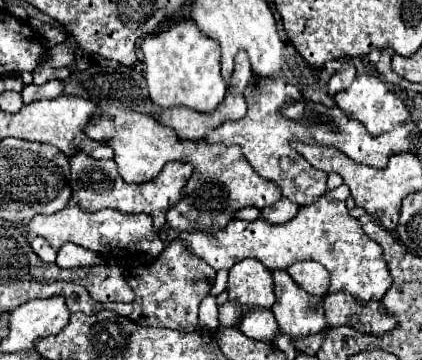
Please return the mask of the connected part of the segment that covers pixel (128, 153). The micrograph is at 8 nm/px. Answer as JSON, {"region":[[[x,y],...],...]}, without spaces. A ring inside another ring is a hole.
{"region":[[[102,105],[102,109],[102,115],[90,121],[86,133],[96,141],[104,139],[110,143],[116,153],[114,161],[118,163],[118,171],[126,183],[150,181],[170,161],[190,163],[194,167],[192,177],[182,189],[182,199],[168,211],[168,225],[176,227],[176,231],[192,231],[202,227],[206,233],[214,233],[224,229],[236,217],[236,211],[244,207],[264,209],[282,197],[280,189],[272,181],[260,177],[252,169],[238,145],[226,147],[222,143],[180,141],[172,129],[160,125],[150,115],[106,105]]]}

